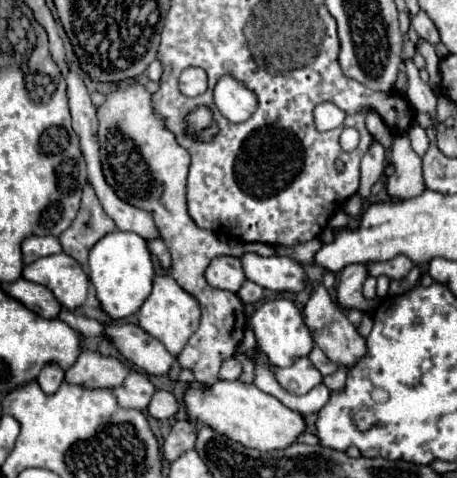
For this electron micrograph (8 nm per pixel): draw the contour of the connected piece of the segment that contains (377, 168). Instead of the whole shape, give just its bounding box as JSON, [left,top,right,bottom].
[358,139,386,201]

